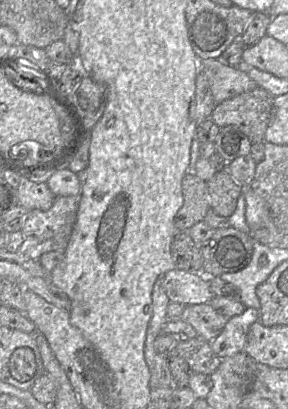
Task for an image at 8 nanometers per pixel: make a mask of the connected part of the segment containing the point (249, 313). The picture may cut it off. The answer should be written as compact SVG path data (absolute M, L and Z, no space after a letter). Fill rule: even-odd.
M249 307L242 314L229 318L222 332L210 342L214 353L224 359L244 352L248 330L259 320L259 315L258 309Z

